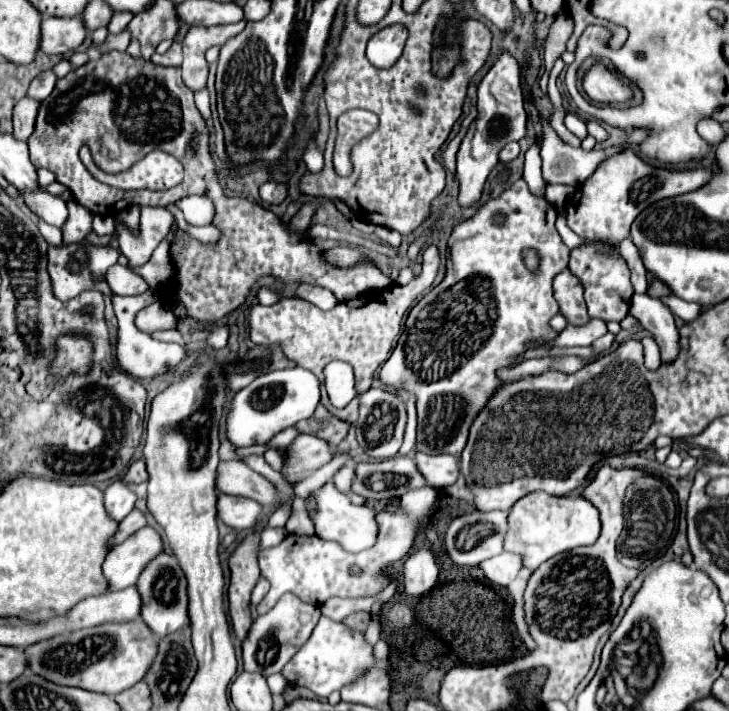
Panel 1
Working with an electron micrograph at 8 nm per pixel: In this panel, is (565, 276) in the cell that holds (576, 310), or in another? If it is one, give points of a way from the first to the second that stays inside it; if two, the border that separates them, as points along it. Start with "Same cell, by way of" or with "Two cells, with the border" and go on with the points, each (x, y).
Same cell, by way of (565, 294)

